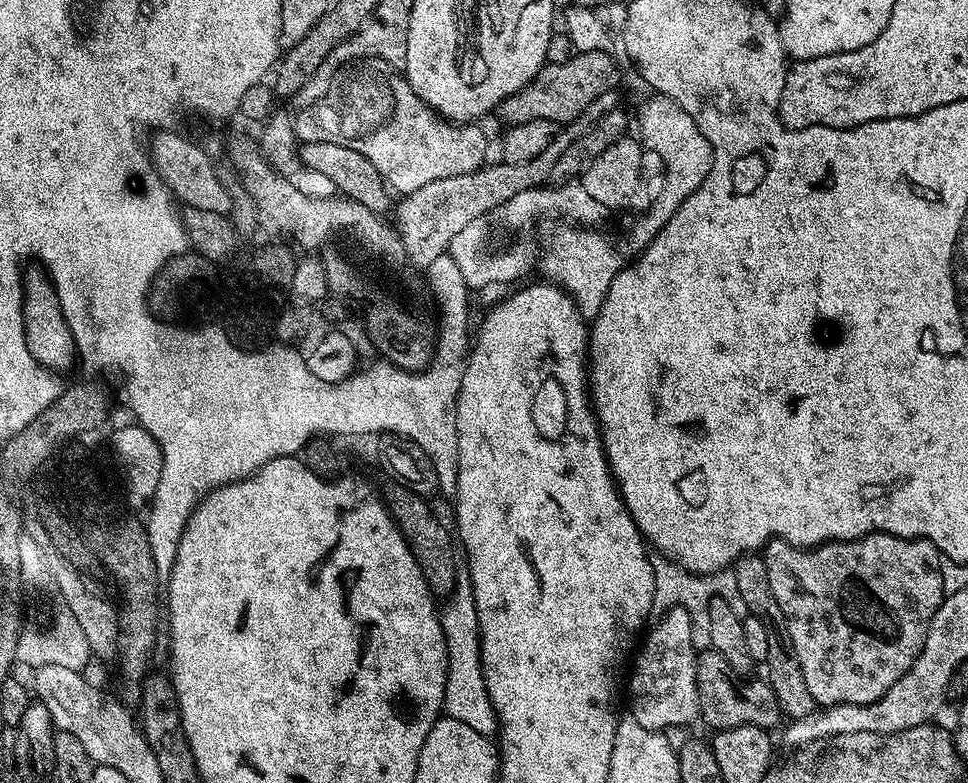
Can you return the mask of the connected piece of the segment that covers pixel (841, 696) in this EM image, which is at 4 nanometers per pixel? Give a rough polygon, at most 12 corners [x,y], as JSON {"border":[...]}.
{"border":[[885,532],[762,549],[817,705],[872,704],[945,598]]}

